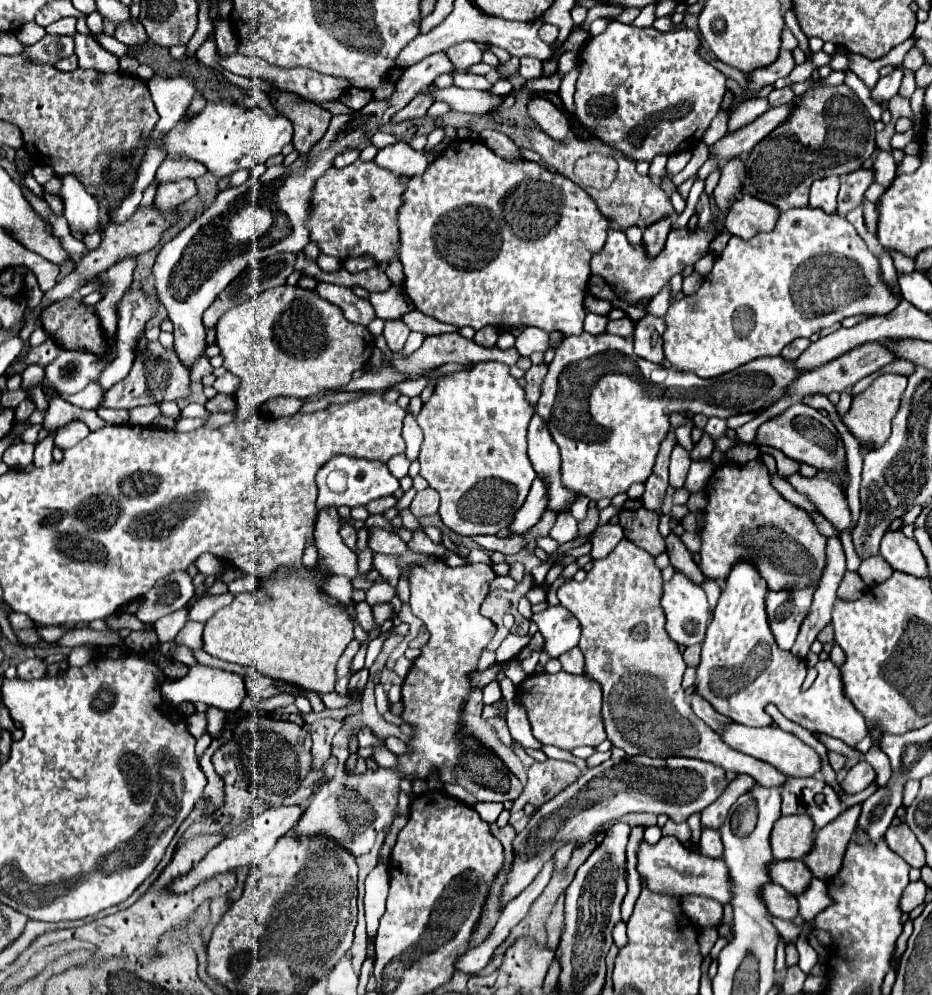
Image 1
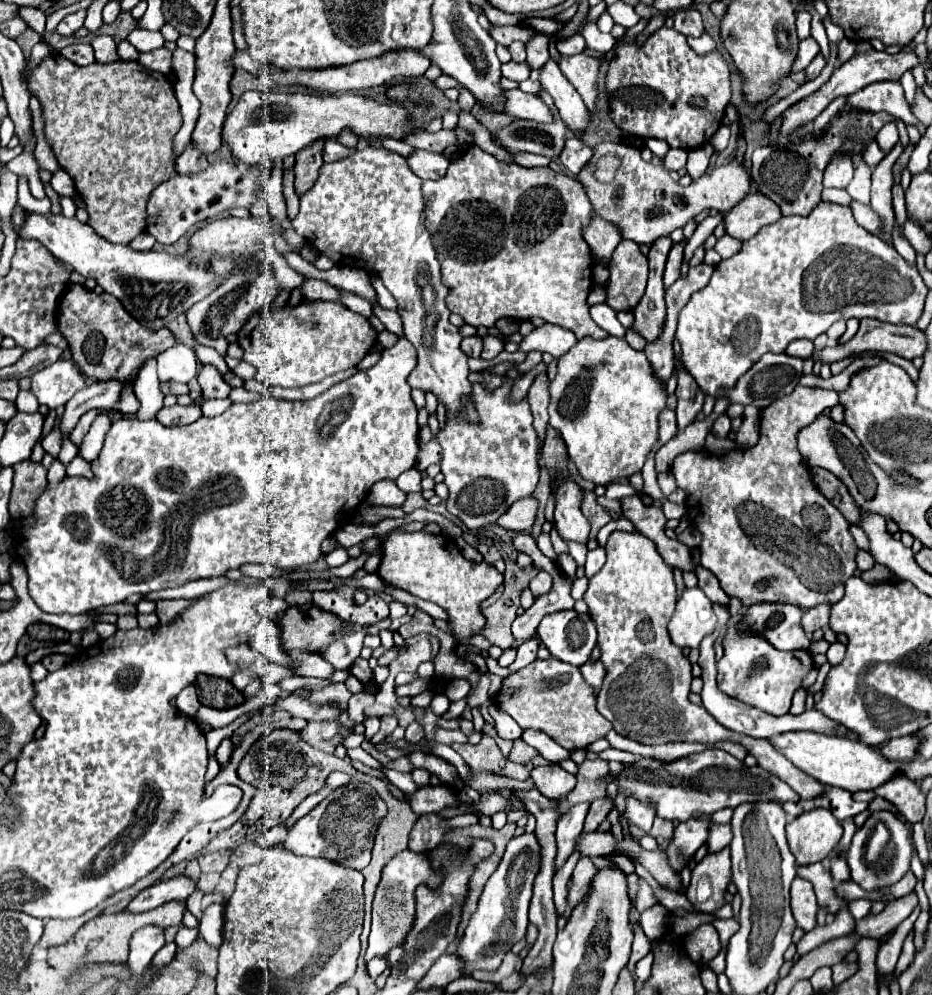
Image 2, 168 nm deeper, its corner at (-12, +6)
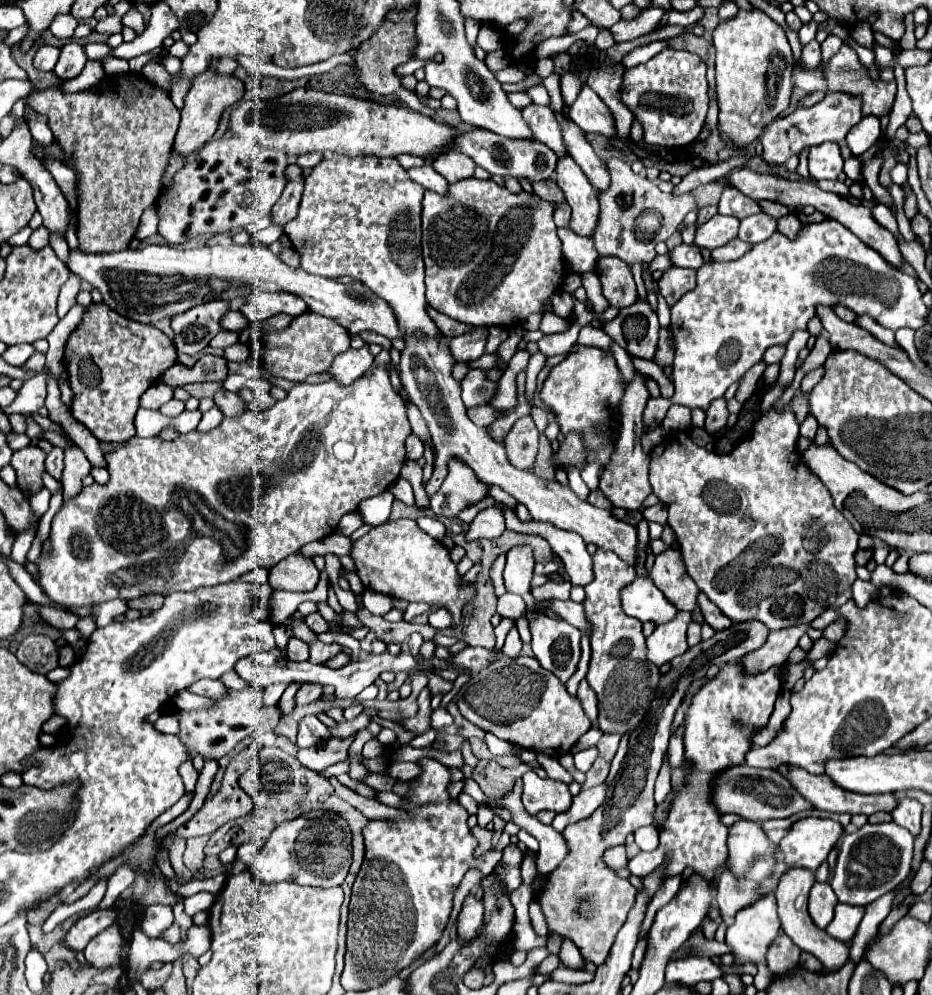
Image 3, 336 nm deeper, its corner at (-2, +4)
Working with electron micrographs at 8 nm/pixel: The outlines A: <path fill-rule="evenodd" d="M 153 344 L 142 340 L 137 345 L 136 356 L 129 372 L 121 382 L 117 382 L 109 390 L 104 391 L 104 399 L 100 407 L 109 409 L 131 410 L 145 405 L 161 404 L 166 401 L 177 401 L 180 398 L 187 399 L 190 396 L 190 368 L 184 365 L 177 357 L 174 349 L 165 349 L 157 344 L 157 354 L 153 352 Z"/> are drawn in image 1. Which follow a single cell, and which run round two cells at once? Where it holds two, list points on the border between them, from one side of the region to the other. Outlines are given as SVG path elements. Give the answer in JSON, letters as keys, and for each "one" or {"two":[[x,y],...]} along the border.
{"A":"one"}

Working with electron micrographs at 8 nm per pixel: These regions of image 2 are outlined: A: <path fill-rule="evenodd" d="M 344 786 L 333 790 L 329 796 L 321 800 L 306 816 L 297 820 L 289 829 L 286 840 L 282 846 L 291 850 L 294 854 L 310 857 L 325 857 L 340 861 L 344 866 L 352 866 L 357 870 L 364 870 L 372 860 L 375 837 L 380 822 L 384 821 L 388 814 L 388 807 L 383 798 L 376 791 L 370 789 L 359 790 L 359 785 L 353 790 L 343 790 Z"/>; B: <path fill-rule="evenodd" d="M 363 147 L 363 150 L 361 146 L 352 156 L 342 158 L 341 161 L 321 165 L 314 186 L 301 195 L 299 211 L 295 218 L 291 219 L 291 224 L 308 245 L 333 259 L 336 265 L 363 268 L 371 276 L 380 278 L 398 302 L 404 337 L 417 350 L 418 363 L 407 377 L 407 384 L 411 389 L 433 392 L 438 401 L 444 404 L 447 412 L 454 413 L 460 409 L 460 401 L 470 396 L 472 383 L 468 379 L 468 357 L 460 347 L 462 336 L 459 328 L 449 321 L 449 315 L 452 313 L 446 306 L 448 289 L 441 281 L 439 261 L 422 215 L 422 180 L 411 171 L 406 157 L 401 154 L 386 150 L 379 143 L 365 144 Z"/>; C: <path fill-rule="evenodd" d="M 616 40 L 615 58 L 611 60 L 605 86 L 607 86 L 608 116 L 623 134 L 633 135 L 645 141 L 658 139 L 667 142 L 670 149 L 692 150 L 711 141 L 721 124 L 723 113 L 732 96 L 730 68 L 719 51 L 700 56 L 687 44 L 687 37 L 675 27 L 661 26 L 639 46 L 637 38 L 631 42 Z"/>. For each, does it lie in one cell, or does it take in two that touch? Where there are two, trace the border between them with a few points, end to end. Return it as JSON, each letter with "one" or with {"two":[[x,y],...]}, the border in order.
{"A":"one","B":"one","C":"one"}

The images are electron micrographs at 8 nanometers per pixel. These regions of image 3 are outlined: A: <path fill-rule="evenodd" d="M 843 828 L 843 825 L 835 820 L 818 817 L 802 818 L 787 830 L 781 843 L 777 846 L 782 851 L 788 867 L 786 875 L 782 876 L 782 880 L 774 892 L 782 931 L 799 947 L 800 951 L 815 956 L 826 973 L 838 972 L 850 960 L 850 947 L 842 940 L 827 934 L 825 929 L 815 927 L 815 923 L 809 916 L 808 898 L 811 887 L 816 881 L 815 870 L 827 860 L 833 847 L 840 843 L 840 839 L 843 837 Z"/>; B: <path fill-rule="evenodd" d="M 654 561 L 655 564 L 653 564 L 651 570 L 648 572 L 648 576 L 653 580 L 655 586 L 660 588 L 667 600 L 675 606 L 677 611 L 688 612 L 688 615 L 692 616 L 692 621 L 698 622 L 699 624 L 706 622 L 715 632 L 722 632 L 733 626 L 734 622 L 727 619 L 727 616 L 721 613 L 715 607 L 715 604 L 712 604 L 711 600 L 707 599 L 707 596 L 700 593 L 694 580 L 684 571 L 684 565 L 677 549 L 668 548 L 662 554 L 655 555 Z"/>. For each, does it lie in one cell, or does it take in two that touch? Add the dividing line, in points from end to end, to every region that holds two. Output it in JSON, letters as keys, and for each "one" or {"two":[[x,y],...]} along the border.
{"A":{"two":[[788,868],[806,867],[814,873]]},"B":{"two":[[700,593],[697,596],[697,602],[702,618],[705,621]]}}

